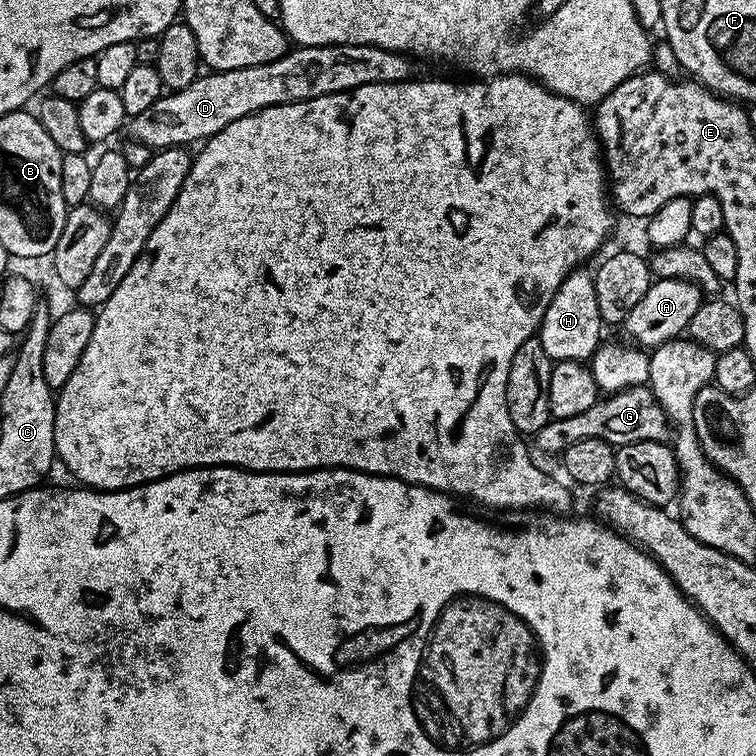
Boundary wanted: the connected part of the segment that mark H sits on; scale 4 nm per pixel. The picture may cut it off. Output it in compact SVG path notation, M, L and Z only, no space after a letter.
M578 267L569 272L566 279L563 280L562 286L559 287L554 298L546 308L546 314L537 331L537 339L542 342L542 348L546 351L548 357L553 362L579 360L581 362L591 359L603 341L602 330L604 323L598 310L597 291L594 288L595 277L593 273L585 267Z

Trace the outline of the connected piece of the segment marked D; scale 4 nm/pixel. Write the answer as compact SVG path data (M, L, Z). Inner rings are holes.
M365 44L296 46L285 52L282 58L262 66L209 71L197 76L190 86L177 92L169 91L160 96L154 106L131 117L126 132L138 143L145 144L148 150L192 146L192 143L195 145L218 134L218 130L226 130L230 122L238 122L238 118L246 118L246 114L254 114L263 108L297 104L335 92L351 92L353 88L367 84L400 84L413 75L411 63L413 61L403 52Z

